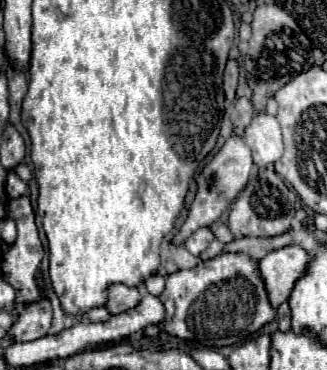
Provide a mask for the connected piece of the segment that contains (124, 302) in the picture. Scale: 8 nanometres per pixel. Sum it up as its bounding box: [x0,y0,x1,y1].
[106,283,140,315]

